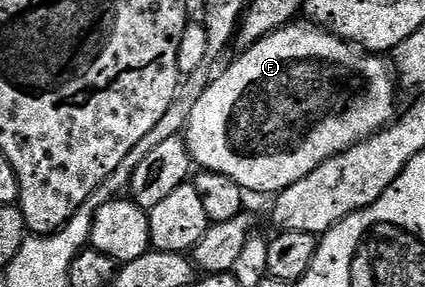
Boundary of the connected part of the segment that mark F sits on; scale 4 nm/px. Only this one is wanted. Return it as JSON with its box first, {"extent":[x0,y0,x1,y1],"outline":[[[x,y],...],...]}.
{"extent":[187,22,397,196],"outline":[[[299,22],[266,35],[239,53],[243,55],[237,56],[228,67],[226,64],[213,85],[201,93],[201,101],[197,101],[187,122],[187,152],[194,166],[233,177],[247,193],[256,191],[259,195],[274,196],[313,173],[329,157],[365,141],[397,118],[397,75],[382,54],[368,53],[318,25]]]}

